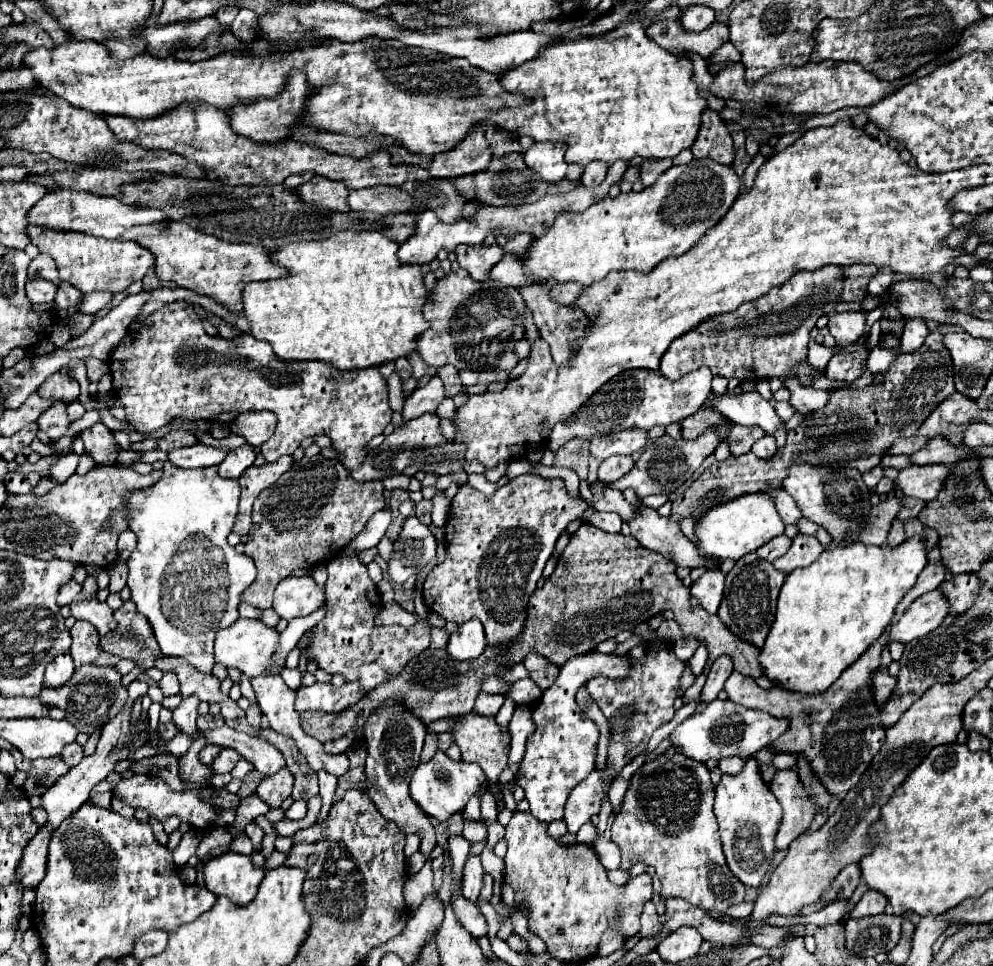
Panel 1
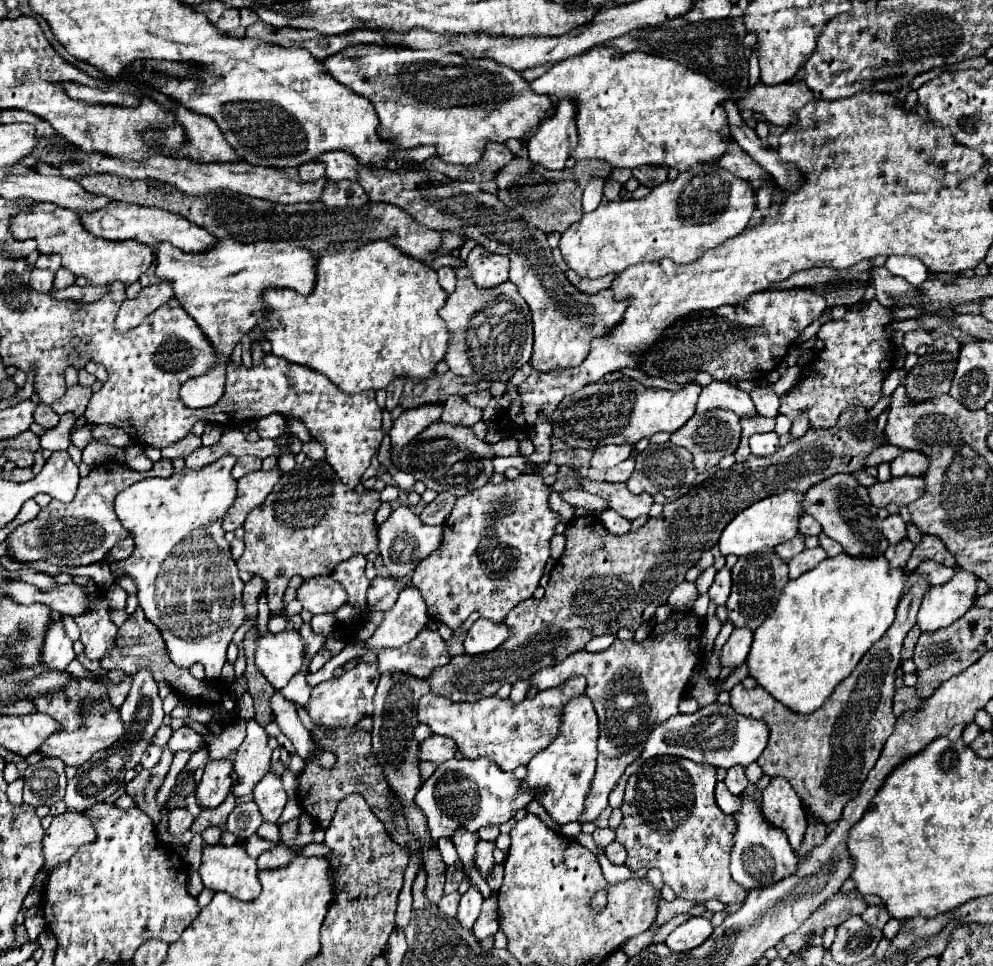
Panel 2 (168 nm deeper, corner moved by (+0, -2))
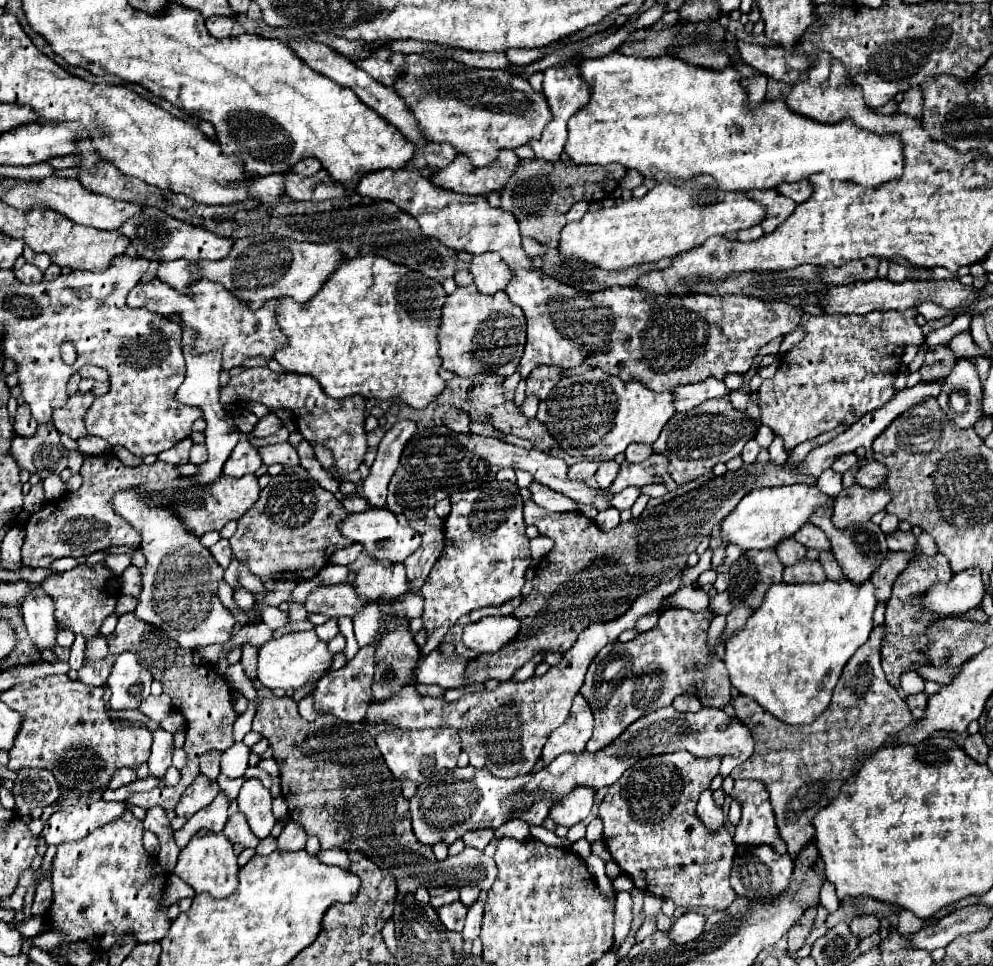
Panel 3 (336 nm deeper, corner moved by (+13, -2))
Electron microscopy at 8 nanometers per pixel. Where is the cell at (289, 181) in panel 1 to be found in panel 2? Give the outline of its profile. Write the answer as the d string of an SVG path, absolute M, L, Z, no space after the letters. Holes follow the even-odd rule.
M311 160L303 166L299 166L299 176L305 180L305 182L313 182L313 180L319 180L325 176L325 164L319 162L319 160Z

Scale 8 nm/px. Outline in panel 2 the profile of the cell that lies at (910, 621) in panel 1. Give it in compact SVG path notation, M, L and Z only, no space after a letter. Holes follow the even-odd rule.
M955 572L955 576L923 596L917 624L923 632L951 626L959 620L977 598L977 576L973 572Z

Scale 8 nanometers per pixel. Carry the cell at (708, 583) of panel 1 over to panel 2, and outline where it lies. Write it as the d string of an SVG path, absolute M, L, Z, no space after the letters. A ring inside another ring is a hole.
M723 568L723 570L717 572L715 582L713 582L713 586L709 588L709 596L711 596L711 600L713 600L717 606L721 606L721 604L727 602L729 592L731 592L731 570L729 570L729 568Z

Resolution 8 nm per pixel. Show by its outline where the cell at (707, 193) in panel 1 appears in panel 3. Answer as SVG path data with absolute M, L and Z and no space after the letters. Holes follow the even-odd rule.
M700 174L700 178L690 178L690 182L672 184L672 182L658 182L652 190L646 192L642 198L630 198L626 202L620 202L610 208L600 210L588 210L582 220L568 222L560 232L558 252L562 258L576 258L588 264L594 264L602 270L624 270L634 264L642 262L658 262L662 258L672 258L680 252L686 252L690 248L700 246L714 234L730 234L740 232L744 228L750 228L758 224L764 218L764 206L734 192L724 192L712 184L712 178L706 174Z

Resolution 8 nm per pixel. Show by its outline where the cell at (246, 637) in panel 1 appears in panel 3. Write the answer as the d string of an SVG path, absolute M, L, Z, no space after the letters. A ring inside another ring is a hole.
M314 630L306 632L290 632L282 638L268 640L258 650L258 680L274 690L274 688L300 688L306 682L318 682L318 678L332 666L332 654L326 648Z

